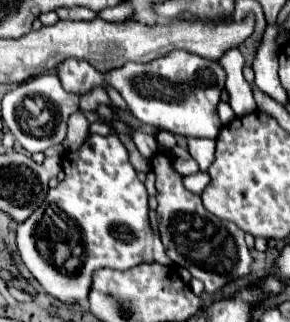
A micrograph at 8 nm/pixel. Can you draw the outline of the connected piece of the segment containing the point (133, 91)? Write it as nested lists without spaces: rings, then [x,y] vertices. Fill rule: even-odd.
[[[186,50],[168,52],[164,58],[156,58],[148,64],[124,64],[120,68],[98,72],[92,64],[78,58],[68,58],[56,68],[56,76],[66,92],[78,96],[94,88],[114,88],[126,100],[130,112],[144,124],[158,130],[168,130],[180,136],[194,138],[216,138],[222,124],[216,114],[216,104],[220,102],[220,92],[226,82],[226,72],[218,62],[206,60],[198,54]]]

